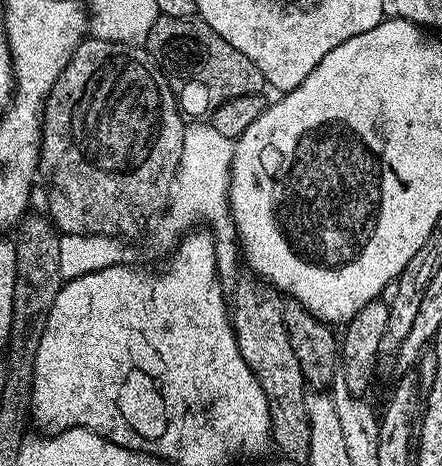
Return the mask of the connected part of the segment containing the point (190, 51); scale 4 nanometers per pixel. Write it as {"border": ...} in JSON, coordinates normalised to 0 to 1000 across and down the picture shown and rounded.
{"border":[[[355,34],[330,88],[330,109],[378,167],[389,197],[398,204],[398,221],[410,242],[425,253],[468,251],[486,232],[502,227],[502,219],[520,210],[575,206],[595,200],[602,189],[593,150],[584,150],[577,133],[557,124],[548,107],[529,107],[529,99],[520,99],[520,90],[511,90],[502,73],[484,73],[484,64],[475,64],[475,56],[466,56],[466,47],[450,39]]]}

